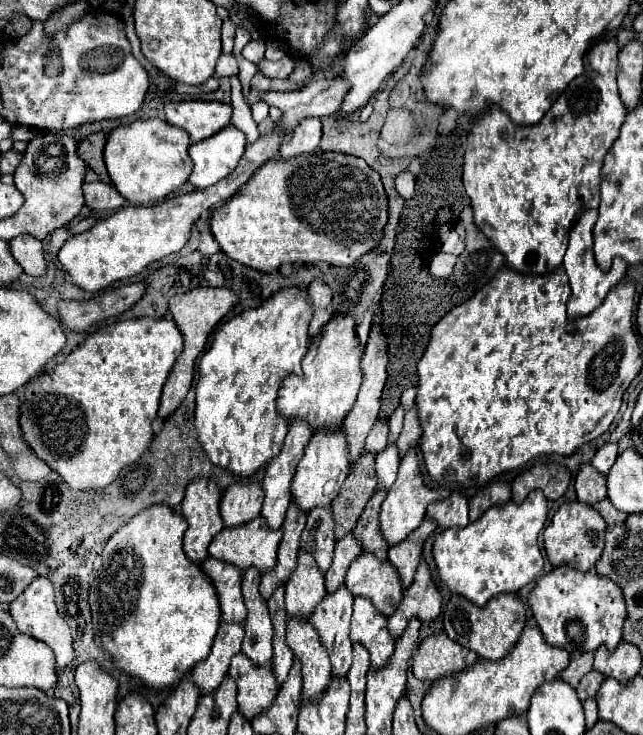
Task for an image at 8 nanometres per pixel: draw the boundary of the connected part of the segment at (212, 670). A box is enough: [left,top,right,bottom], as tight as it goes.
[193,622,245,694]

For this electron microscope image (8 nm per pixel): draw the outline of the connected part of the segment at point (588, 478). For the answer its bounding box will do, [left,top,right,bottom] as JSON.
[575,464,607,502]

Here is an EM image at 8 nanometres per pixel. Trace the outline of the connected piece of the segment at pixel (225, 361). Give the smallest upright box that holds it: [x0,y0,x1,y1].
[195,288,311,478]

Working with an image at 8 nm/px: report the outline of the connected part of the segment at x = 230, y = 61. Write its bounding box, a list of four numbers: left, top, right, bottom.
[212,52,239,79]

